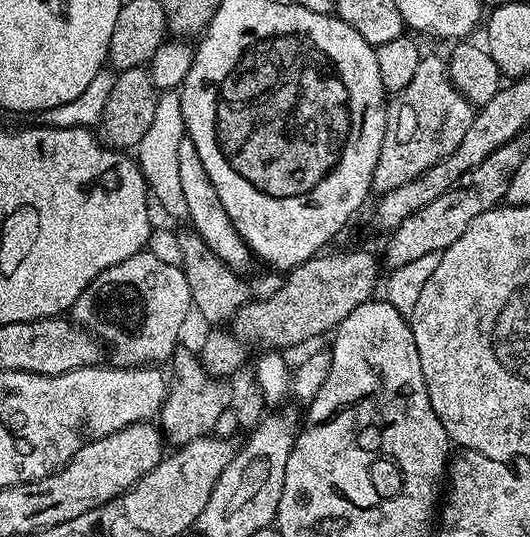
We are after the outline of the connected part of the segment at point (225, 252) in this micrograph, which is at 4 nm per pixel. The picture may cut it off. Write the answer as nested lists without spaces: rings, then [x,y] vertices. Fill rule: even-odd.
[[[188,137],[179,141],[179,178],[192,230],[203,237],[205,244],[228,267],[242,269],[241,267],[247,266],[249,259],[251,260],[250,249],[243,237],[239,237],[235,225],[231,225],[227,209],[223,209],[223,201],[219,201],[219,193],[215,193],[215,185],[211,185],[211,177],[207,177],[207,169],[203,169],[203,161],[199,161],[199,149],[195,149],[195,141]]]

